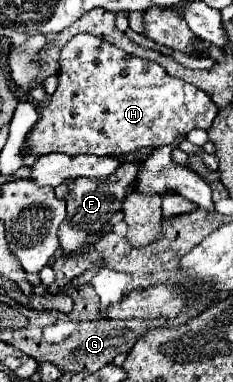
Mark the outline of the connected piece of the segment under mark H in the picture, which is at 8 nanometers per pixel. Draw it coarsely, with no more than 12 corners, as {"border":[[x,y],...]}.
{"border":[[90,33],[60,51],[26,151],[126,155],[216,105]]}

